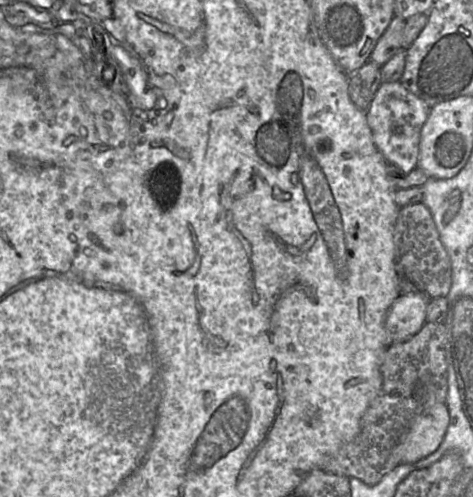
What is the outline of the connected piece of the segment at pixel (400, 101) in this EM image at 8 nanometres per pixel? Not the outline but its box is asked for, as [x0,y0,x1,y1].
[366,81,430,172]

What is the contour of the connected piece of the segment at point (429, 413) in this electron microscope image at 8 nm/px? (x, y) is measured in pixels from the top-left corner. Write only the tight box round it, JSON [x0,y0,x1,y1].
[402,403,449,464]

